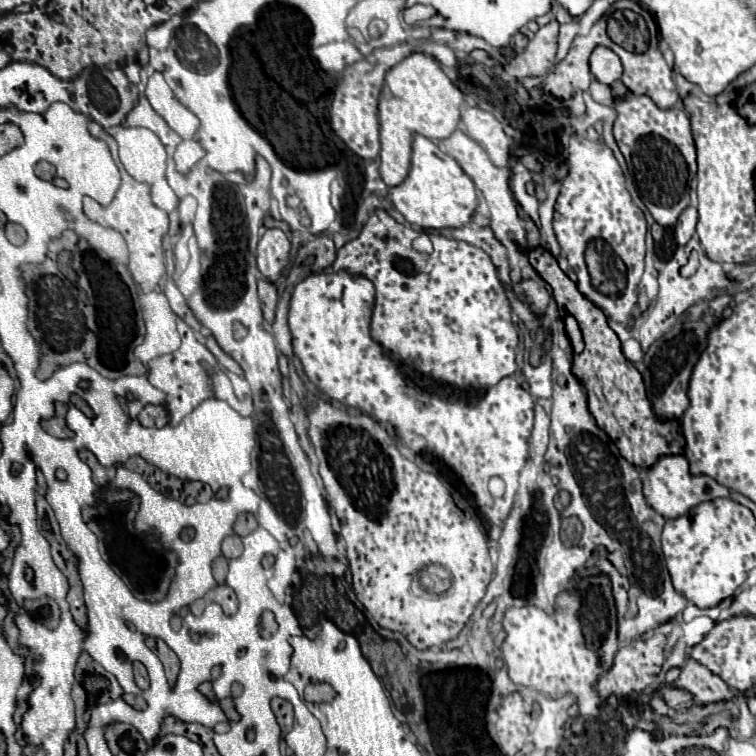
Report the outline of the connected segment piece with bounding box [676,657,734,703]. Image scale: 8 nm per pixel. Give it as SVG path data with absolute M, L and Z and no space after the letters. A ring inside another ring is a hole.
M690 657L686 659L686 665L682 667L682 673L676 685L690 691L702 703L714 703L714 701L734 697L732 689L718 675L714 675L708 667L704 667L702 663Z

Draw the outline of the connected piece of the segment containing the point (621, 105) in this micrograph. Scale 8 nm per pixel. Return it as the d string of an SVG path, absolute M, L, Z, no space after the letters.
M632 95L618 101L618 117L614 121L614 139L634 175L642 201L652 217L664 225L674 227L678 215L688 207L688 179L690 167L696 165L696 147L690 131L690 119L684 109L660 109L646 95Z

